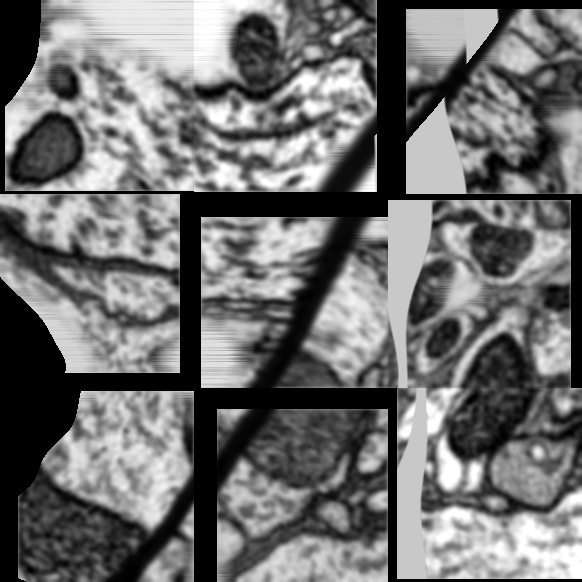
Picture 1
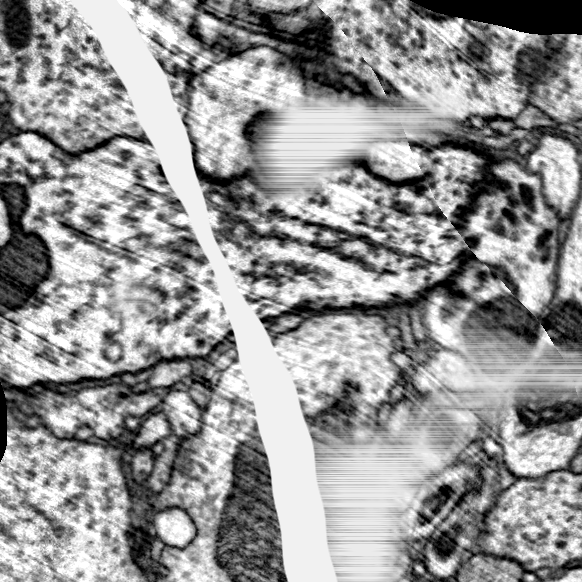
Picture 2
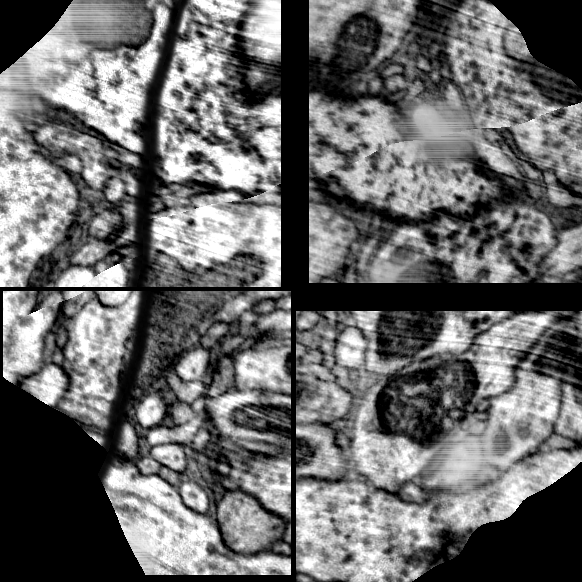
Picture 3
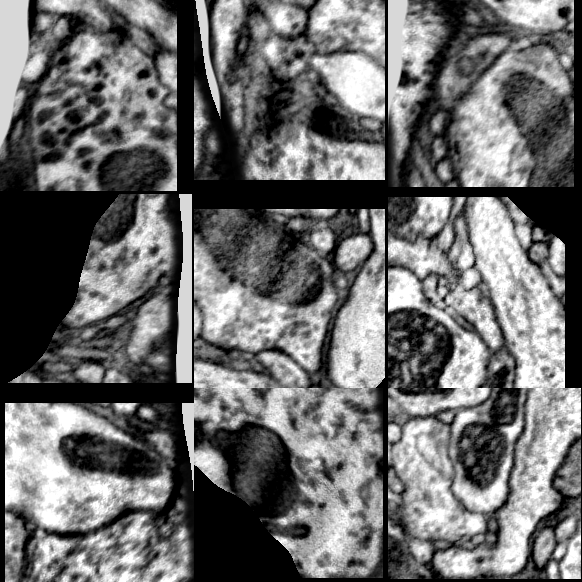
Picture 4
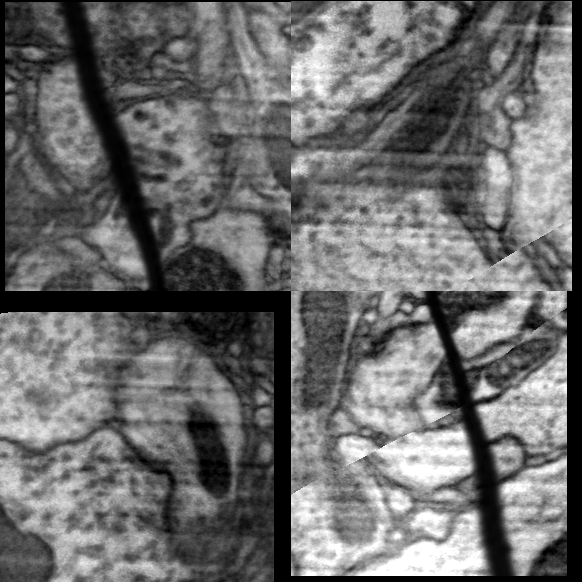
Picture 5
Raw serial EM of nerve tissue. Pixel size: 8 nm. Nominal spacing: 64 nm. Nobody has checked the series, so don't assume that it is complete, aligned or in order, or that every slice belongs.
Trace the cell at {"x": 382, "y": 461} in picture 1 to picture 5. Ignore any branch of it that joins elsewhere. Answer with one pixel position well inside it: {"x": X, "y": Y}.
{"x": 401, "y": 503}

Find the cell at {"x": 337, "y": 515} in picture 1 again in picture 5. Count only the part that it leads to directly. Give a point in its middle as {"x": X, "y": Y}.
{"x": 429, "y": 523}

